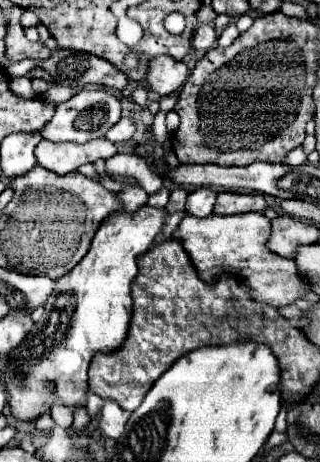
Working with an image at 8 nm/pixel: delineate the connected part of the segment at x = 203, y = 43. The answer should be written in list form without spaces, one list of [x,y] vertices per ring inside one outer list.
[[[209,23],[209,25],[199,25],[191,37],[191,47],[193,49],[203,49],[203,51],[209,51],[211,47],[215,47],[217,43],[217,33],[215,33],[215,27]]]

